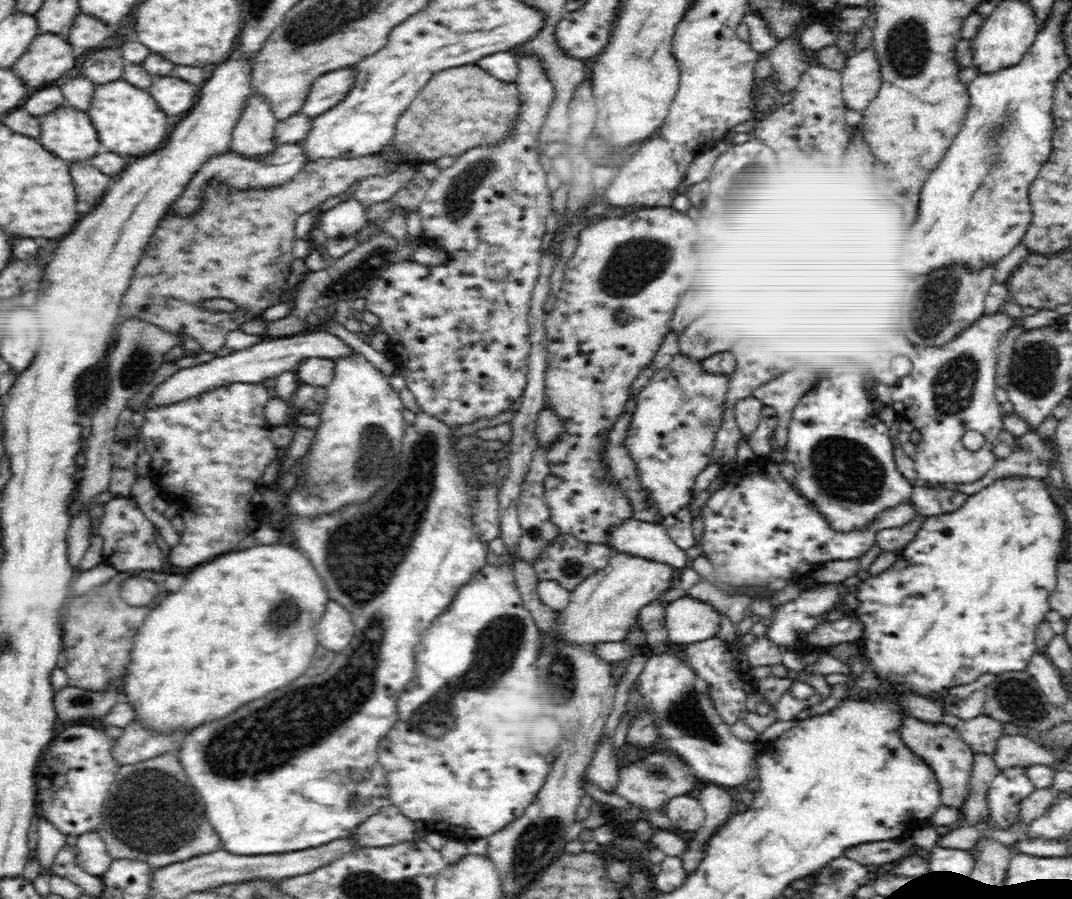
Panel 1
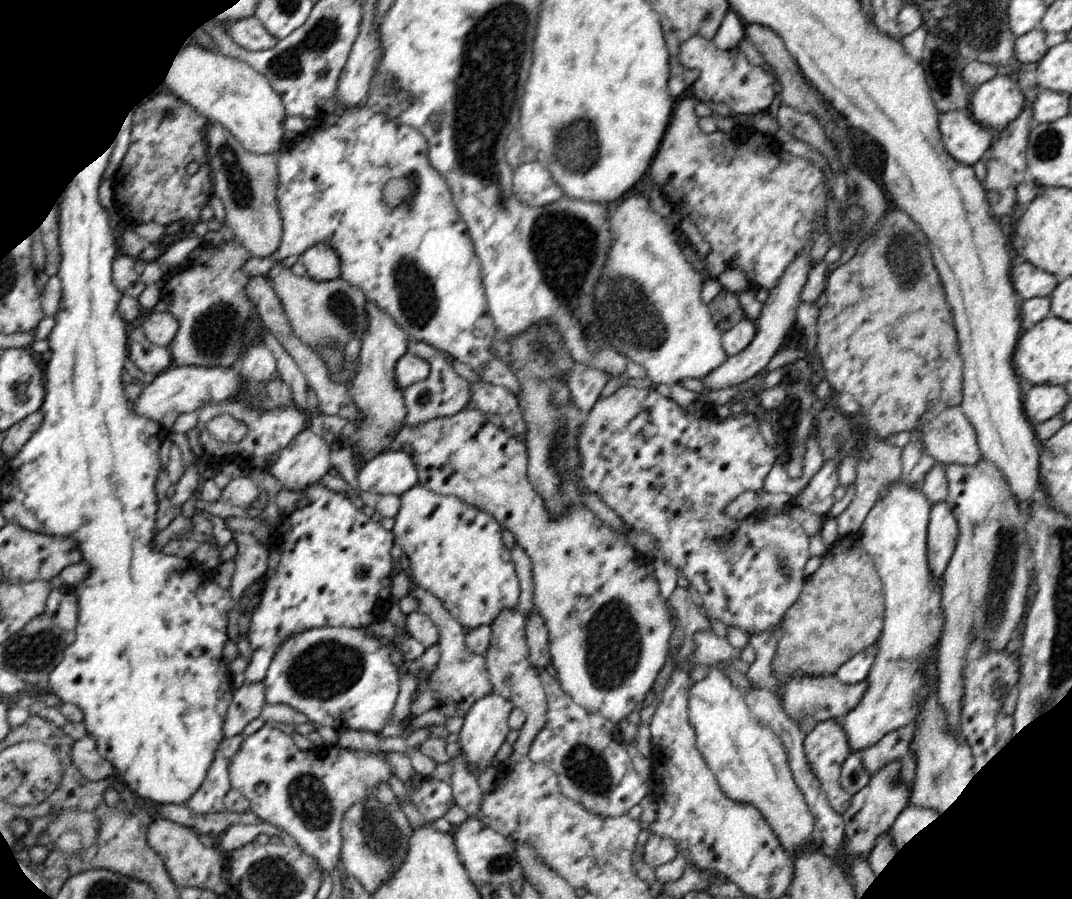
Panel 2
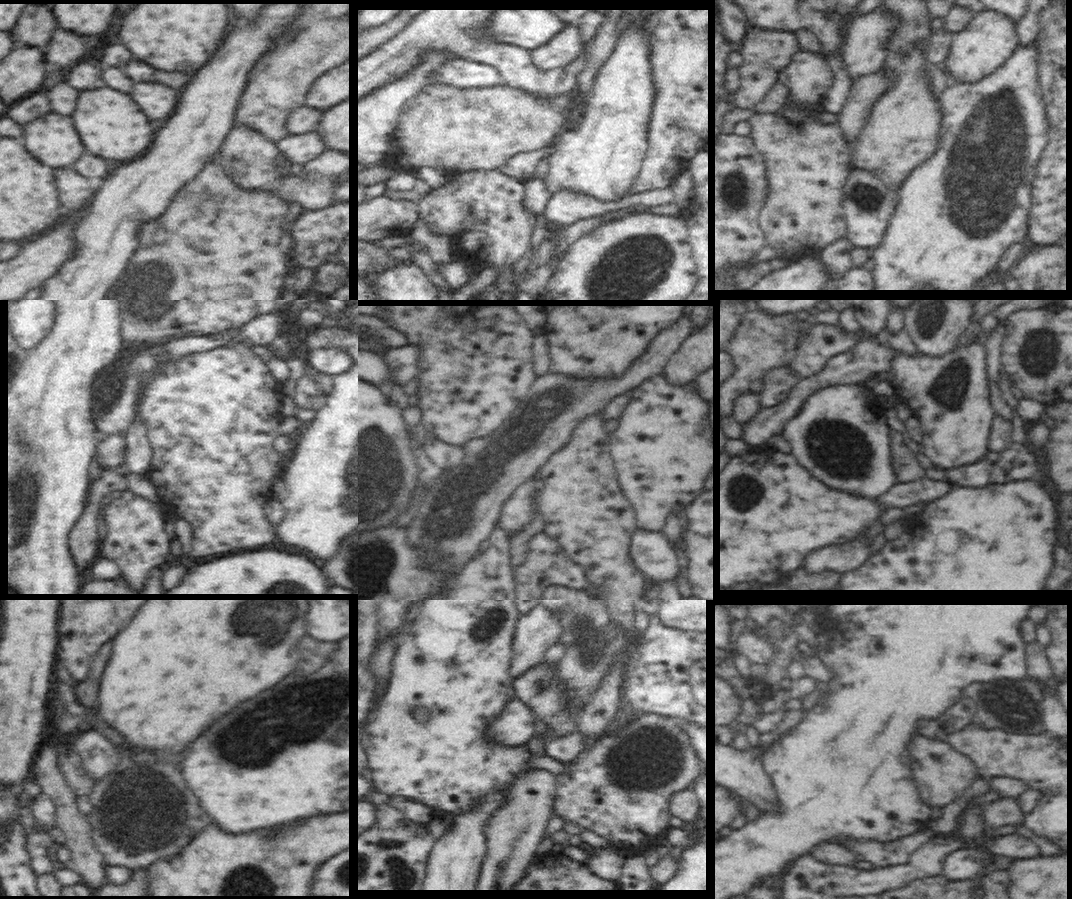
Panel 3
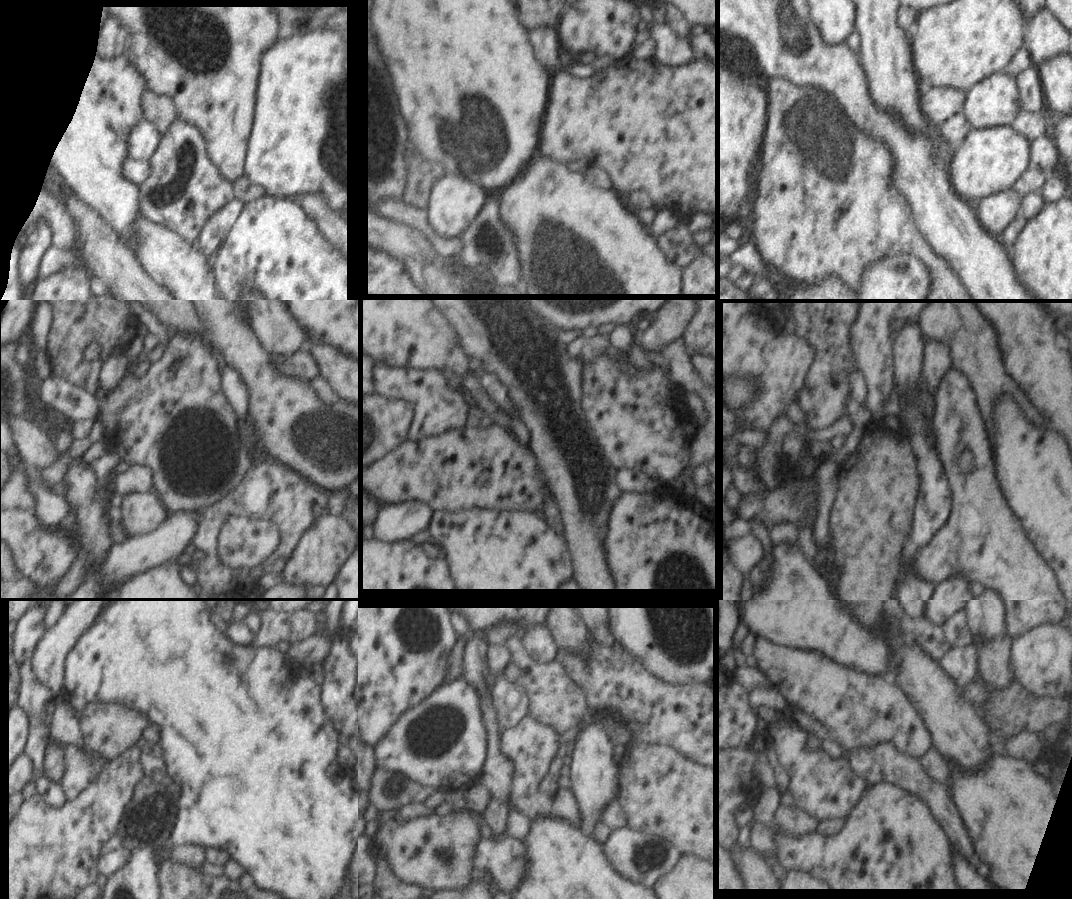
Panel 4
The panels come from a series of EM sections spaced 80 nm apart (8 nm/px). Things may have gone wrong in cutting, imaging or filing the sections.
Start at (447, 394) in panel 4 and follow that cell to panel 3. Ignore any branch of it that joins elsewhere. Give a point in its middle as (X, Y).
(546, 566)

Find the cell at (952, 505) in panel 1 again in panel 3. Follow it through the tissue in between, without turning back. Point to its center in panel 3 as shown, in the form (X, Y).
(922, 490)

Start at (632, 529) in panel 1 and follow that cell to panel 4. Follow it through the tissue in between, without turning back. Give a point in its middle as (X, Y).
(396, 522)

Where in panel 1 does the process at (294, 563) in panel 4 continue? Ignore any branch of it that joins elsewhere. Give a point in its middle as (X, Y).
(688, 621)

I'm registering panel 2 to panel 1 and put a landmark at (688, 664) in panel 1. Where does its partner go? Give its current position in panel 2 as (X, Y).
(274, 425)

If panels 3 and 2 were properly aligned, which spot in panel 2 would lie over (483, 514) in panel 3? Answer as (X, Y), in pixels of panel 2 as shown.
(525, 373)

